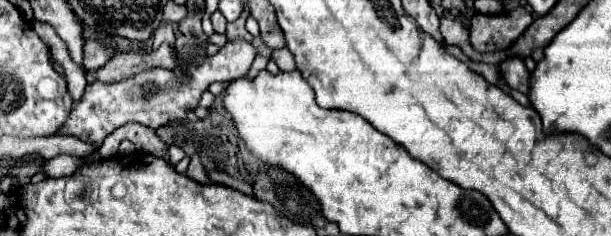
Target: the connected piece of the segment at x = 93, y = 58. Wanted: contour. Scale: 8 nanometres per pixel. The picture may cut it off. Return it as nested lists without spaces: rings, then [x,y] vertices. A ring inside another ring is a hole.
[[[96,43],[96,45],[84,45],[84,61],[82,61],[82,67],[84,67],[84,71],[98,69],[110,57],[112,57],[112,47],[104,47],[100,43]]]

